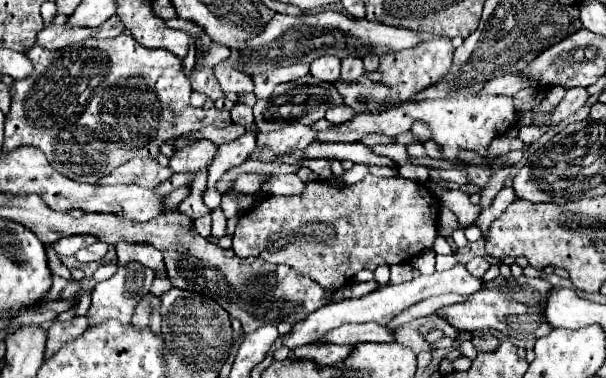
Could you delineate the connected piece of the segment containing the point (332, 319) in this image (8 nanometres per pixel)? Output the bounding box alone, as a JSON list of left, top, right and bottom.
[284,263,482,349]

